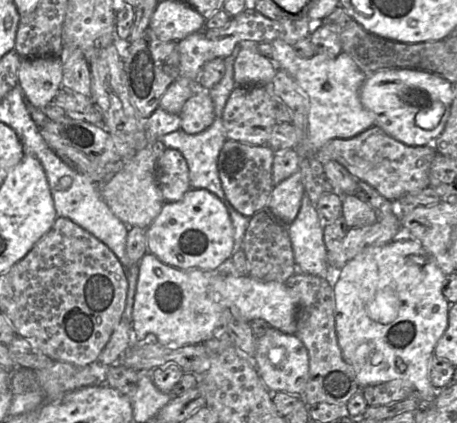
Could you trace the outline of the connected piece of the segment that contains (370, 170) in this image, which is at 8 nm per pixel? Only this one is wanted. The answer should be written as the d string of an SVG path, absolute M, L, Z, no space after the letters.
M376 124L352 138L329 140L317 152L323 164L329 160L337 161L358 180L366 182L390 201L429 187L429 170L435 155L433 145L408 146L389 136Z

